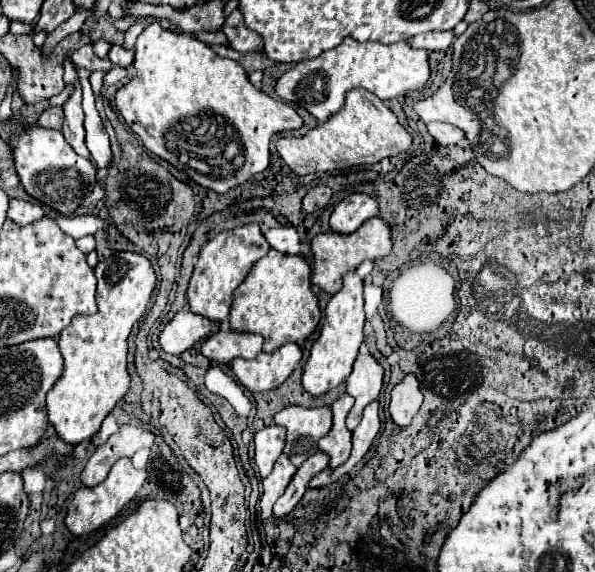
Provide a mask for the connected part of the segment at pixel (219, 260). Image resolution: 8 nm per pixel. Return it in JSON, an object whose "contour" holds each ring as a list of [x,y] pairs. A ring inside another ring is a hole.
{"contour":[[[246,224],[240,228],[224,230],[224,232],[216,234],[212,240],[208,240],[204,244],[204,248],[200,250],[200,258],[198,258],[198,264],[194,268],[194,274],[192,274],[192,280],[188,286],[190,310],[194,314],[206,316],[208,320],[214,320],[214,322],[228,320],[234,290],[248,276],[250,268],[268,254],[268,250],[270,250],[270,246],[268,246],[266,238],[262,236],[258,224]]]}

